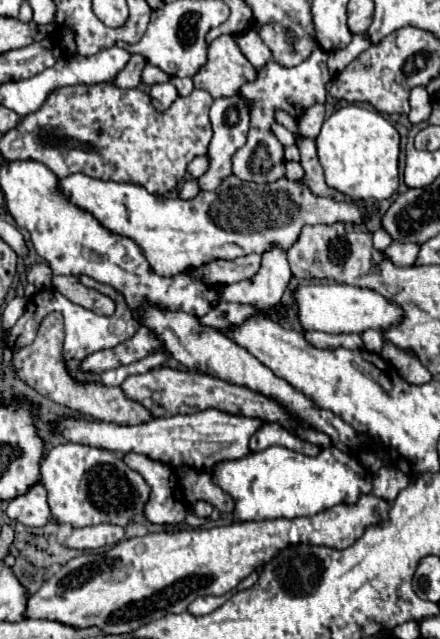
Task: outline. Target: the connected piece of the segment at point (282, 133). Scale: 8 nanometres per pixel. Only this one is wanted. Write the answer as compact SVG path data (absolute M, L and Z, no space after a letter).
M275 122L272 125L272 130L284 147L295 144L295 137L293 134L281 124Z

